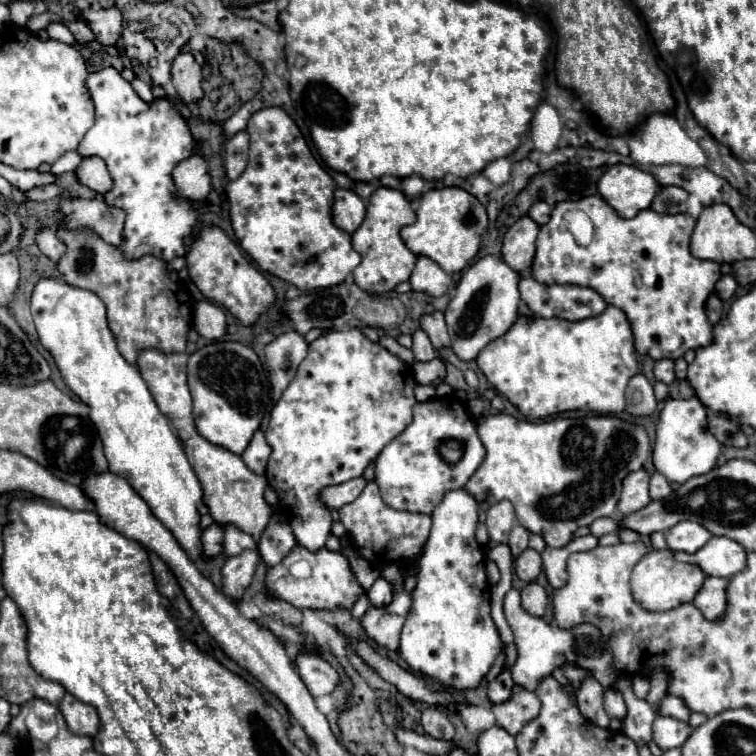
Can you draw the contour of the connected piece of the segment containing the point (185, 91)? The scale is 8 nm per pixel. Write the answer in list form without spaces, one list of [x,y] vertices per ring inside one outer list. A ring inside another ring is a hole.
[[[181,51],[175,57],[171,73],[173,73],[175,91],[183,101],[199,101],[203,97],[201,65],[195,61],[195,57],[189,51]]]

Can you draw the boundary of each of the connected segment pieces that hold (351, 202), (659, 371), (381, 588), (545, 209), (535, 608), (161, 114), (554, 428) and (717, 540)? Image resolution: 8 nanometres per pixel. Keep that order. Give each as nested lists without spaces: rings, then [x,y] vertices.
[[[337,189],[333,203],[333,221],[347,233],[353,233],[365,219],[365,203],[353,191]]]
[[[661,359],[655,363],[655,379],[663,381],[663,383],[673,383],[675,381],[675,373],[673,373],[673,361],[669,359]]]
[[[379,577],[379,579],[371,585],[371,589],[367,591],[367,597],[369,597],[371,605],[375,605],[375,607],[385,607],[385,605],[389,605],[389,601],[393,599],[393,585],[391,585],[389,581],[385,581],[383,577]]]
[[[537,201],[531,209],[529,209],[529,217],[537,223],[537,225],[545,225],[551,217],[551,207],[545,201]]]
[[[527,583],[523,589],[521,589],[521,605],[527,613],[535,615],[535,617],[543,617],[543,613],[547,611],[547,593],[545,589],[539,585],[539,583]]]
[[[113,67],[91,73],[85,87],[95,105],[95,125],[81,139],[77,153],[81,157],[101,157],[113,177],[113,187],[103,195],[103,201],[125,211],[123,243],[117,249],[125,259],[153,255],[171,261],[183,257],[187,253],[185,243],[197,223],[197,213],[187,199],[177,195],[171,171],[179,161],[193,155],[193,135],[187,119],[171,99],[163,97],[145,103]]]
[[[497,413],[483,417],[481,423],[477,421],[477,433],[487,449],[487,457],[473,473],[465,489],[473,493],[477,501],[487,501],[489,505],[509,499],[515,507],[519,523],[531,533],[541,535],[549,547],[565,547],[571,541],[573,531],[579,527],[589,527],[599,517],[613,517],[617,511],[625,471],[629,475],[631,471],[641,469],[651,451],[651,441],[641,425],[605,415],[583,419],[557,415],[550,420],[533,422]]]
[[[713,537],[703,549],[699,549],[693,555],[681,551],[675,551],[673,555],[677,561],[699,565],[711,577],[729,579],[747,569],[745,549],[729,537]]]

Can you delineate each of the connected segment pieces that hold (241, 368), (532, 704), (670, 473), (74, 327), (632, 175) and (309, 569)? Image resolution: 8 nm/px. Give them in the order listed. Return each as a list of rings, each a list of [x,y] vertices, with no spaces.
[[[235,341],[209,343],[189,357],[187,381],[193,397],[197,431],[209,443],[241,455],[265,417],[265,403],[271,403],[271,385],[257,353]]]
[[[517,685],[509,701],[501,705],[493,705],[497,725],[503,727],[511,735],[517,735],[525,723],[533,721],[539,715],[539,709],[541,709],[539,697],[535,693],[529,693],[527,689],[517,689]]]
[[[697,397],[667,399],[665,407],[659,415],[657,437],[655,437],[655,445],[653,445],[655,469],[661,475],[665,475],[669,481],[685,483],[691,477],[709,473],[717,463],[719,453],[721,453],[721,443],[707,429],[707,411],[701,405],[701,401],[697,401]]]
[[[43,277],[39,279],[31,295],[31,315],[35,329],[39,333],[39,341],[55,359],[65,385],[91,409],[89,417],[103,441],[109,471],[125,477],[129,485],[133,485],[133,489],[143,497],[153,515],[173,533],[173,537],[179,541],[179,545],[189,553],[193,561],[201,559],[197,557],[197,537],[201,537],[197,513],[197,503],[201,503],[203,497],[201,483],[193,467],[189,465],[185,451],[181,449],[179,437],[171,431],[169,419],[157,409],[157,403],[153,401],[153,395],[145,385],[139,369],[127,363],[125,357],[119,353],[117,343],[113,341],[113,333],[109,333],[103,301],[95,293],[73,287],[63,279]]]
[[[633,165],[609,167],[609,171],[601,175],[597,187],[599,187],[599,195],[605,197],[605,201],[609,201],[609,205],[613,205],[613,209],[617,209],[617,213],[621,213],[621,217],[635,217],[639,211],[649,209],[651,201],[655,199],[655,195],[659,191],[657,179],[651,173],[645,173]]]
[[[295,545],[281,563],[267,569],[265,591],[269,597],[283,599],[297,609],[351,609],[357,597],[363,593],[349,567],[349,561],[341,553],[333,553],[329,549],[311,553],[303,545]]]

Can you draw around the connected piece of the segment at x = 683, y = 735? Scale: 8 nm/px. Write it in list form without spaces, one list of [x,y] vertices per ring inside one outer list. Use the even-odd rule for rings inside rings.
[[[657,717],[653,723],[653,741],[663,749],[681,747],[687,737],[691,735],[693,727],[685,721],[679,721],[675,717]]]

